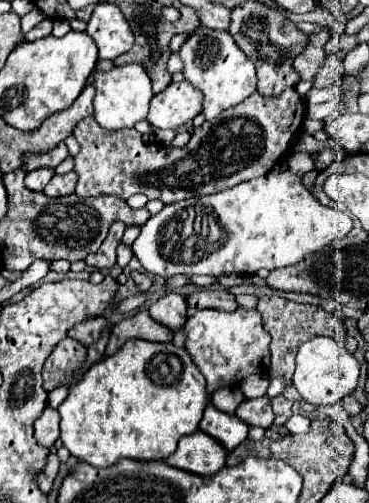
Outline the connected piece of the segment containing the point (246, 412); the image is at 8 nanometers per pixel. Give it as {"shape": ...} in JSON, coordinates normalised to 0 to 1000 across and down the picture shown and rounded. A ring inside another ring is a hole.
{"shape":[[[724,787],[686,791],[686,795],[659,795],[648,811],[637,815],[637,827],[648,827],[664,843],[675,847],[702,847],[702,851],[729,851],[745,835],[745,823],[734,815],[734,799]]]}

